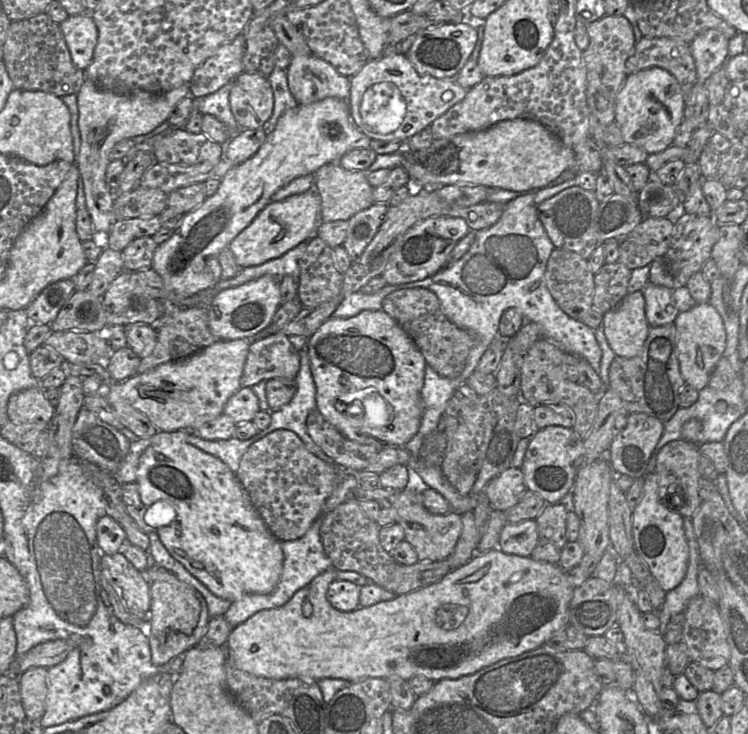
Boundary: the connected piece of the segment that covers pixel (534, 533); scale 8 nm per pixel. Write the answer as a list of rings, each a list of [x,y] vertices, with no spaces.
[[[535,519],[507,523],[501,533],[498,548],[506,554],[530,557],[539,541],[538,525]]]

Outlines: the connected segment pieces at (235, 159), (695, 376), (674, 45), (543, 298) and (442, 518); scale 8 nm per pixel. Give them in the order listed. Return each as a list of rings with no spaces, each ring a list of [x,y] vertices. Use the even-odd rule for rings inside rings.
[[[265,128],[241,130],[224,146],[224,157],[234,165],[241,164],[259,150],[267,134]]]
[[[697,303],[679,312],[673,321],[677,332],[677,359],[685,383],[701,390],[708,385],[709,377],[726,347],[726,331],[717,310],[709,303]]]
[[[642,37],[634,45],[633,54],[626,61],[627,75],[650,67],[660,67],[670,72],[678,81],[684,95],[687,95],[697,82],[696,66],[689,43],[668,37]]]
[[[521,194],[504,205],[499,220],[489,228],[477,230],[469,250],[455,263],[445,266],[423,280],[404,284],[386,285],[374,294],[362,291],[345,297],[331,317],[350,318],[363,310],[382,310],[383,300],[391,292],[405,288],[426,288],[436,294],[443,313],[456,326],[472,332],[477,339],[462,372],[454,378],[439,375],[426,365],[421,390],[423,414],[417,434],[404,445],[412,457],[419,455],[427,436],[438,427],[442,414],[455,390],[467,382],[490,343],[499,335],[501,315],[508,308],[517,308],[526,321],[535,322],[545,337],[565,352],[583,358],[598,373],[602,357],[595,330],[567,315],[552,298],[545,281],[548,259],[554,245],[541,223],[537,206],[545,197]]]
[[[409,490],[395,492],[384,506],[391,507],[396,511],[395,522],[403,528],[405,540],[414,547],[419,561],[443,561],[452,554],[462,531],[461,515],[452,511],[444,515],[432,514],[423,504],[422,493],[416,493]]]

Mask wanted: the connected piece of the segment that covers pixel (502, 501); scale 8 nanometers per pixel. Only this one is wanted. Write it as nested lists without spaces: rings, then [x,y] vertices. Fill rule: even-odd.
[[[510,467],[490,480],[482,491],[493,510],[505,511],[516,505],[526,490],[521,468]]]

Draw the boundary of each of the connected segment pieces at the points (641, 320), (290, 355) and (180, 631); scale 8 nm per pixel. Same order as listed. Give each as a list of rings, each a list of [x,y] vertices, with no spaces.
[[[642,291],[628,293],[613,309],[603,314],[603,328],[615,355],[624,358],[637,356],[650,328]]]
[[[278,332],[263,336],[249,344],[249,351],[241,377],[241,387],[251,387],[272,378],[295,379],[300,369],[300,351],[297,351],[289,340],[289,336]]]
[[[160,567],[156,572],[157,579],[151,584],[149,645],[152,663],[162,666],[171,658],[196,646],[206,634],[211,617],[206,600],[197,589],[164,567]]]

